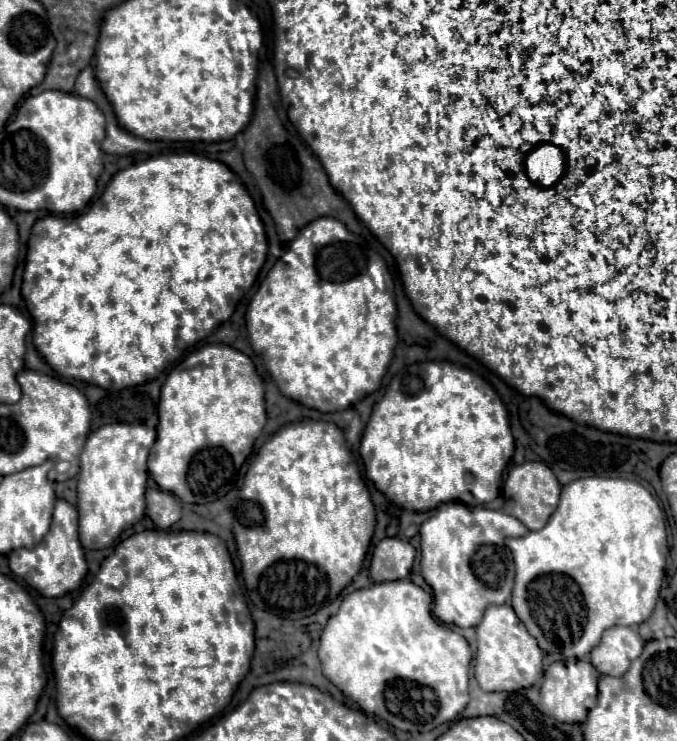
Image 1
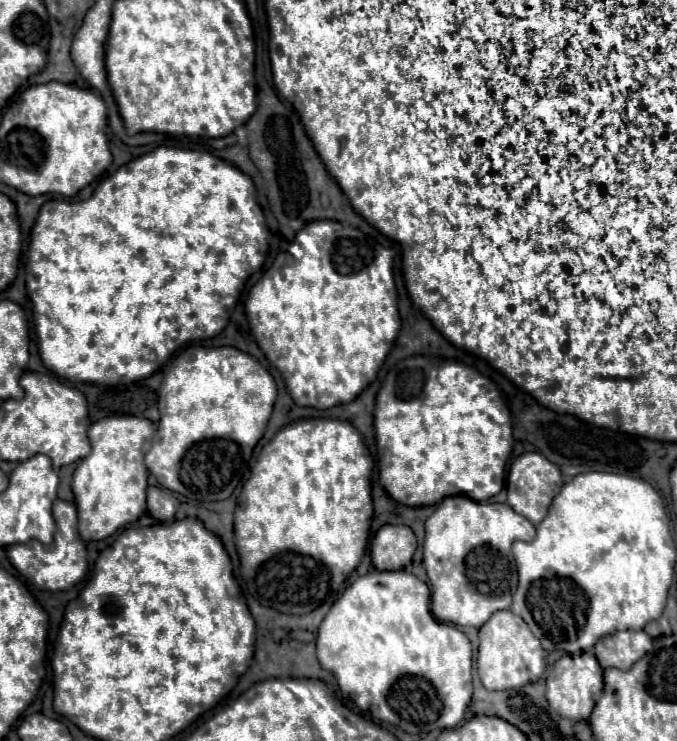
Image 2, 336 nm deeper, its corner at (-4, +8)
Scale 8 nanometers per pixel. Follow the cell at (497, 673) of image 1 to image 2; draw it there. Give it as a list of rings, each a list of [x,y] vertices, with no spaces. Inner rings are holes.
[[[511,610],[495,612],[479,628],[477,672],[487,690],[511,690],[529,682],[537,682],[545,672],[545,658],[547,652],[541,648],[539,640],[533,636],[529,626]]]

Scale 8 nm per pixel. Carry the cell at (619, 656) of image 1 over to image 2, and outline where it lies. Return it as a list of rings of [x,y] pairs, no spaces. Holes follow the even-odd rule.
[[[625,630],[601,638],[595,644],[595,656],[601,668],[629,670],[649,648],[653,648],[653,640],[643,630]]]

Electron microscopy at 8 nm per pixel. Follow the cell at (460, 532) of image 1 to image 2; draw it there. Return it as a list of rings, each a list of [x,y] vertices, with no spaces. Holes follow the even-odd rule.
[[[449,496],[437,504],[437,510],[425,522],[423,566],[431,582],[431,612],[437,620],[479,628],[497,610],[511,606],[511,578],[517,572],[511,558],[515,538],[533,538],[535,526],[519,516],[509,504],[479,504],[467,496]]]

